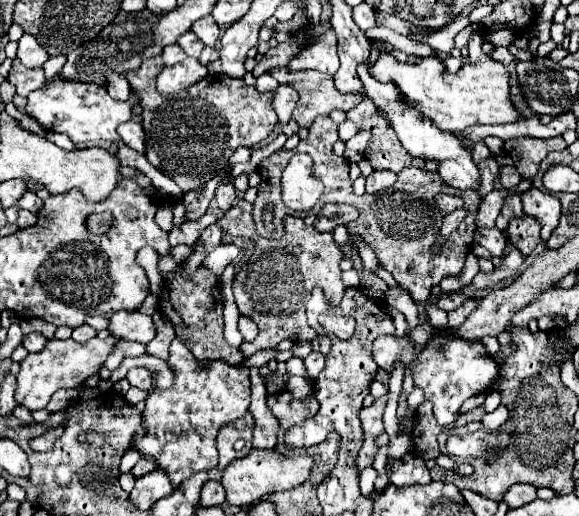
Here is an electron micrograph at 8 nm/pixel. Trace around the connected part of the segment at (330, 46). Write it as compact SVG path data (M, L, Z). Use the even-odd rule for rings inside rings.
M331 28L323 33L311 47L305 47L289 65L289 71L303 71L303 69L317 69L327 75L335 75L339 69L337 59L337 37Z

